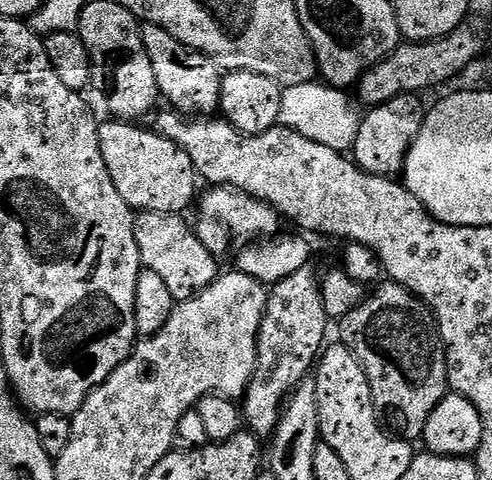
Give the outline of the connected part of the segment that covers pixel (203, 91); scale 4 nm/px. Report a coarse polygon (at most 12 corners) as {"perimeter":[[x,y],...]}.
{"perimeter":[[162,25],[141,26],[161,96],[182,115],[213,115],[222,70]]}

